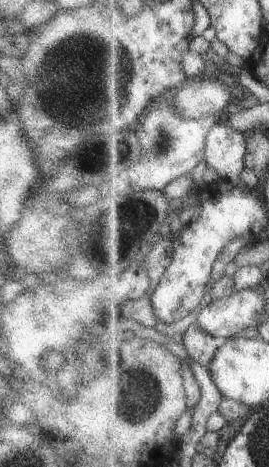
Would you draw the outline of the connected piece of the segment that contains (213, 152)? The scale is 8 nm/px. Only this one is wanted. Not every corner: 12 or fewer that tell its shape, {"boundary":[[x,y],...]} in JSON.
{"boundary":[[227,122],[208,134],[204,160],[234,186],[246,165],[248,135]]}

